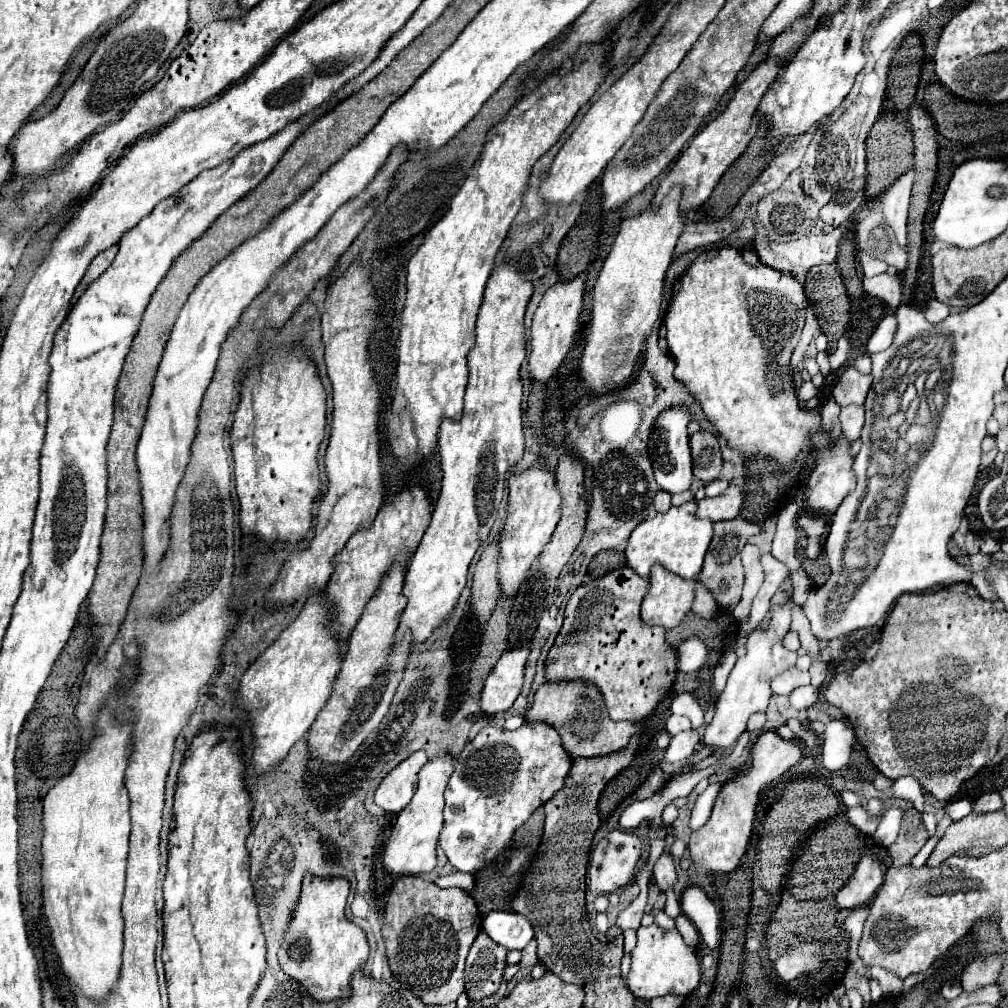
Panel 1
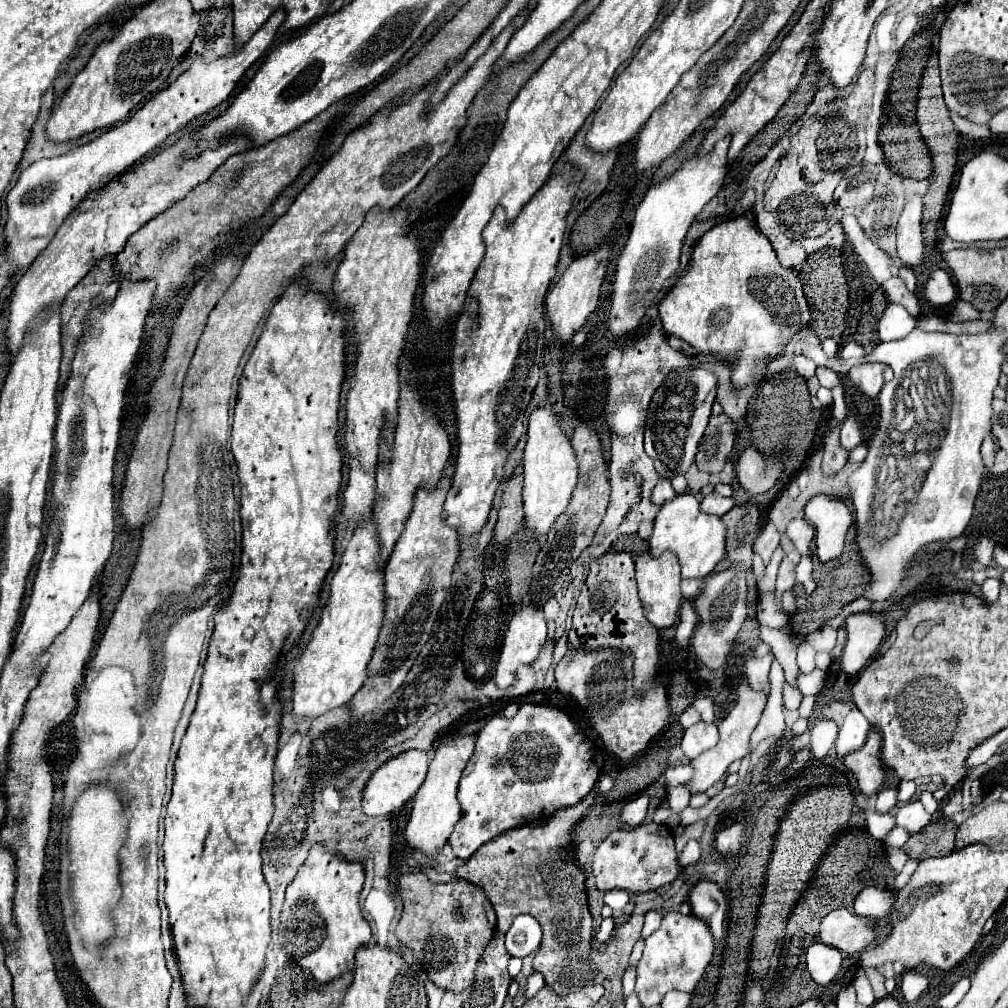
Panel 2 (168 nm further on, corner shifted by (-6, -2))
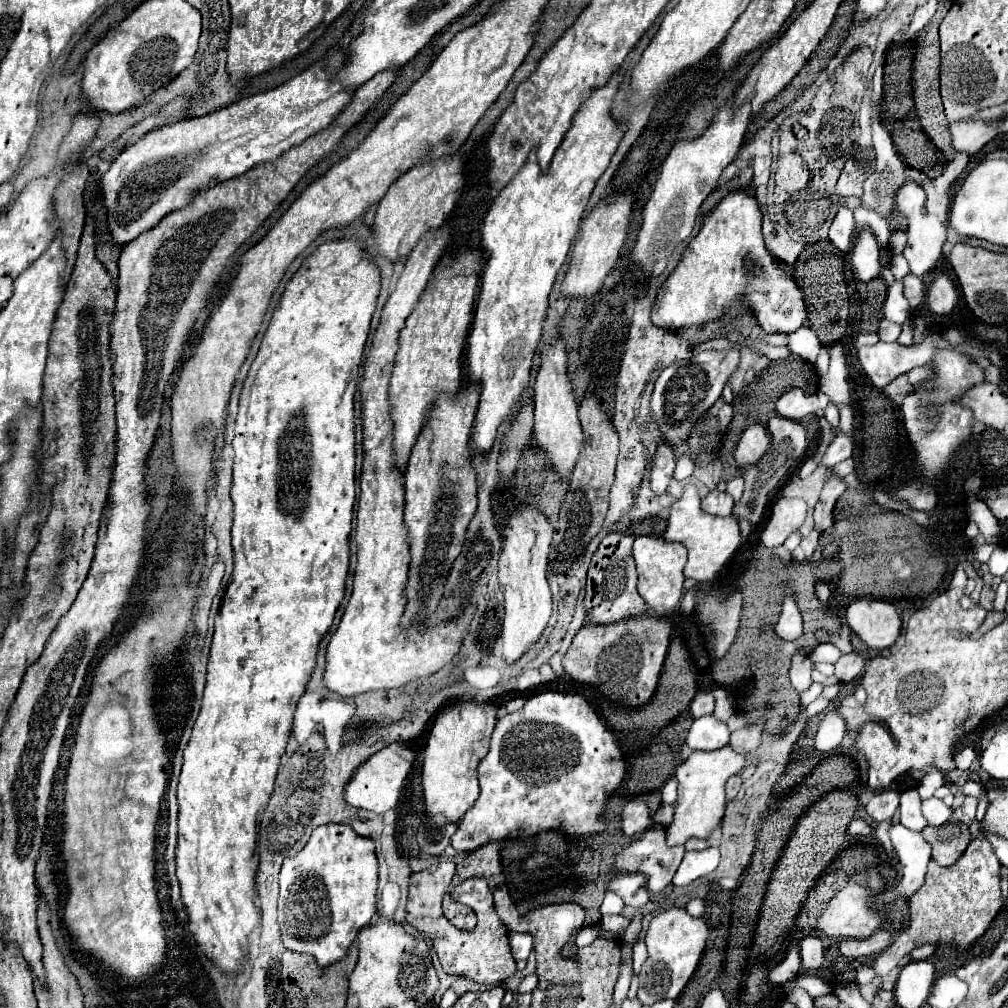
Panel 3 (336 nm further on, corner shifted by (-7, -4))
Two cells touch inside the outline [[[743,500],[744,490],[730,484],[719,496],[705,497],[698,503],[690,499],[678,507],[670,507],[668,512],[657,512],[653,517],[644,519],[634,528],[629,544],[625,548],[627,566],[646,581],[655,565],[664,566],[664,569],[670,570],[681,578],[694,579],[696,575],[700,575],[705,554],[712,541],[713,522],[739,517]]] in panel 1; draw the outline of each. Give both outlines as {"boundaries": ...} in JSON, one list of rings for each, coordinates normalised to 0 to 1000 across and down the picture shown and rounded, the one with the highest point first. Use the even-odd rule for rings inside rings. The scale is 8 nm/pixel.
{"boundaries":[[[[722,481],[722,485],[713,492],[699,493],[697,496],[691,499],[690,512],[694,515],[702,515],[706,518],[726,516],[734,512],[734,506],[736,505],[738,496],[738,486],[733,482]]],[[[685,495],[685,497],[673,503],[665,503],[663,508],[652,508],[648,513],[643,513],[638,518],[635,518],[629,524],[624,535],[624,540],[620,544],[620,558],[622,558],[624,564],[629,565],[633,571],[640,573],[641,576],[644,574],[644,568],[646,568],[647,563],[650,561],[659,562],[659,564],[663,564],[668,569],[672,569],[682,575],[688,574],[690,570],[694,570],[699,550],[707,534],[707,518],[702,515],[691,514],[690,506],[691,498],[688,495]]]]}

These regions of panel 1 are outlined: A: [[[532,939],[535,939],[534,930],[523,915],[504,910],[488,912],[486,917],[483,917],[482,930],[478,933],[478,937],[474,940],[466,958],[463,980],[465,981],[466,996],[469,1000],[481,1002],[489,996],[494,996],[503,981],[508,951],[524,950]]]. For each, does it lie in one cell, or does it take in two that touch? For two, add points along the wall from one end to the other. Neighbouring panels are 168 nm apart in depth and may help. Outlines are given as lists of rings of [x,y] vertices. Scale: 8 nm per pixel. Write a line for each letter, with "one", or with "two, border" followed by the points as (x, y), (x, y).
A: two, border (482, 930), (495, 941), (508, 950)

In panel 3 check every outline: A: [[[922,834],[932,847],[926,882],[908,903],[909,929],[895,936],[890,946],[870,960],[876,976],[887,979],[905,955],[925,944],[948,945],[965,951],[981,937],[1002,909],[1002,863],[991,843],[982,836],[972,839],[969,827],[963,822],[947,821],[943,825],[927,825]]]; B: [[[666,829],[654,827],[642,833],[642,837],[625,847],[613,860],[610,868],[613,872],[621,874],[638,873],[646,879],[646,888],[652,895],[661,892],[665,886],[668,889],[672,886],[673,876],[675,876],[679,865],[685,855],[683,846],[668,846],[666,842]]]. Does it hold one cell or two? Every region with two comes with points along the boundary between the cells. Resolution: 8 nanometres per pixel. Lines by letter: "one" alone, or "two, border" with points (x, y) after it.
A: two, border (972, 839), (966, 850), (951, 865), (945, 866), (931, 859)
B: one

